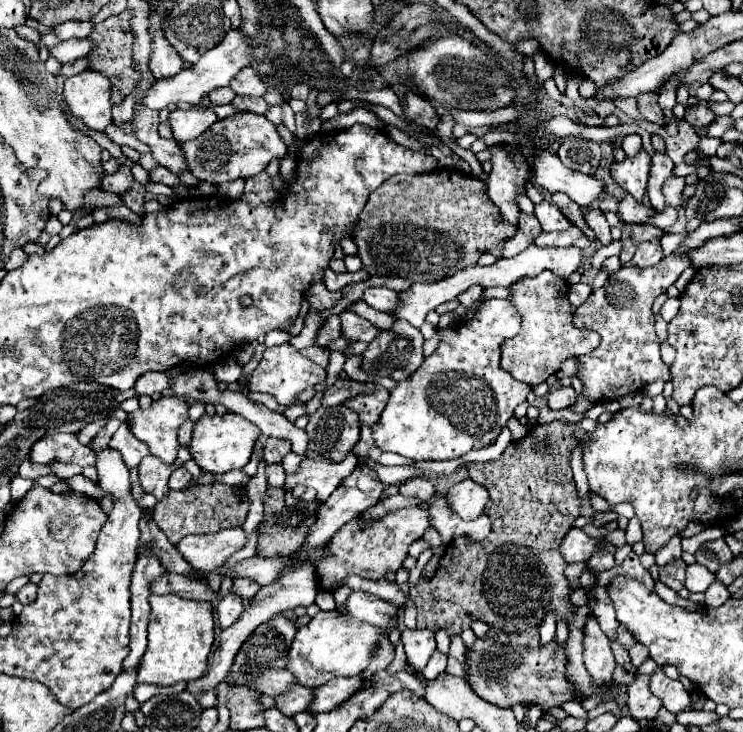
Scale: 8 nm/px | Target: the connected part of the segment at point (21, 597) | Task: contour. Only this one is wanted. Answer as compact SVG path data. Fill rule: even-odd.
M29 582L29 584L25 584L15 596L17 596L17 600L19 600L23 606L25 606L25 604L31 604L31 602L37 598L37 586Z

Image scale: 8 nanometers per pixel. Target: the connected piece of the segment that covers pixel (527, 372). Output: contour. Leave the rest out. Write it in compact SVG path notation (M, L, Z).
M545 270L535 278L525 278L517 284L511 286L513 292L513 306L519 310L523 316L521 332L505 340L501 344L501 366L511 372L513 378L519 382L525 382L529 386L537 386L545 382L549 376L553 376L561 362L571 356L583 356L593 352L599 344L599 334L597 332L587 332L587 330L577 330L571 324L573 310L567 300L567 282L555 276L553 272Z

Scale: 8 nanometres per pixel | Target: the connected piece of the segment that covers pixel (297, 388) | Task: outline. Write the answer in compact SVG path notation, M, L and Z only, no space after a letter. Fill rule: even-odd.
M287 342L281 346L273 346L273 348L265 348L263 352L263 360L259 362L259 366L253 370L251 378L249 378L249 388L251 392L267 392L271 396L275 396L275 400L283 406L291 406L297 404L297 396L305 390L305 388L313 388L317 386L321 380L325 380L325 370L321 366L317 366L315 362L311 362L309 358L303 358L299 354L299 350L291 348Z

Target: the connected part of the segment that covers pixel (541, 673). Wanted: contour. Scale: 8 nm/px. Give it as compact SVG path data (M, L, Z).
M491 628L485 640L477 640L473 650L467 654L469 662L469 672L467 672L467 682L471 684L473 692L485 698L487 702L501 706L501 708L511 708L513 704L537 704L541 706L543 712L551 706L559 706L561 702L567 700L577 700L573 686L565 678L565 650L557 648L555 642L541 646L539 644L539 630L531 628L525 634L505 634L499 628Z

